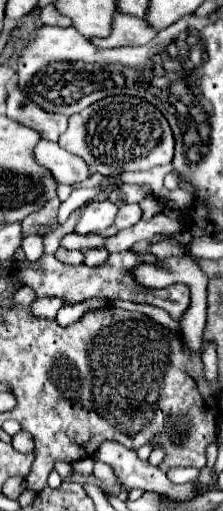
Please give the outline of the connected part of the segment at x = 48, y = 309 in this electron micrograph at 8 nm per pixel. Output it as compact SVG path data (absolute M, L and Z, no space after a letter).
M40 298L40 300L36 302L36 306L38 306L38 314L40 314L40 316L54 318L56 312L58 312L58 308L66 306L66 300L64 300L64 298Z

